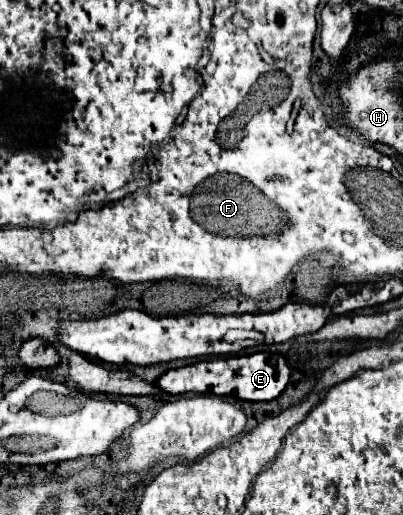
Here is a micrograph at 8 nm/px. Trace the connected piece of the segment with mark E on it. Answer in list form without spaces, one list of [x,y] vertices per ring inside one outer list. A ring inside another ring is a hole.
[[[260,351],[254,355],[234,355],[214,361],[198,361],[180,369],[170,369],[162,373],[154,383],[160,391],[168,395],[182,393],[216,393],[234,395],[242,401],[272,401],[276,399],[290,381],[290,365],[278,353]]]

